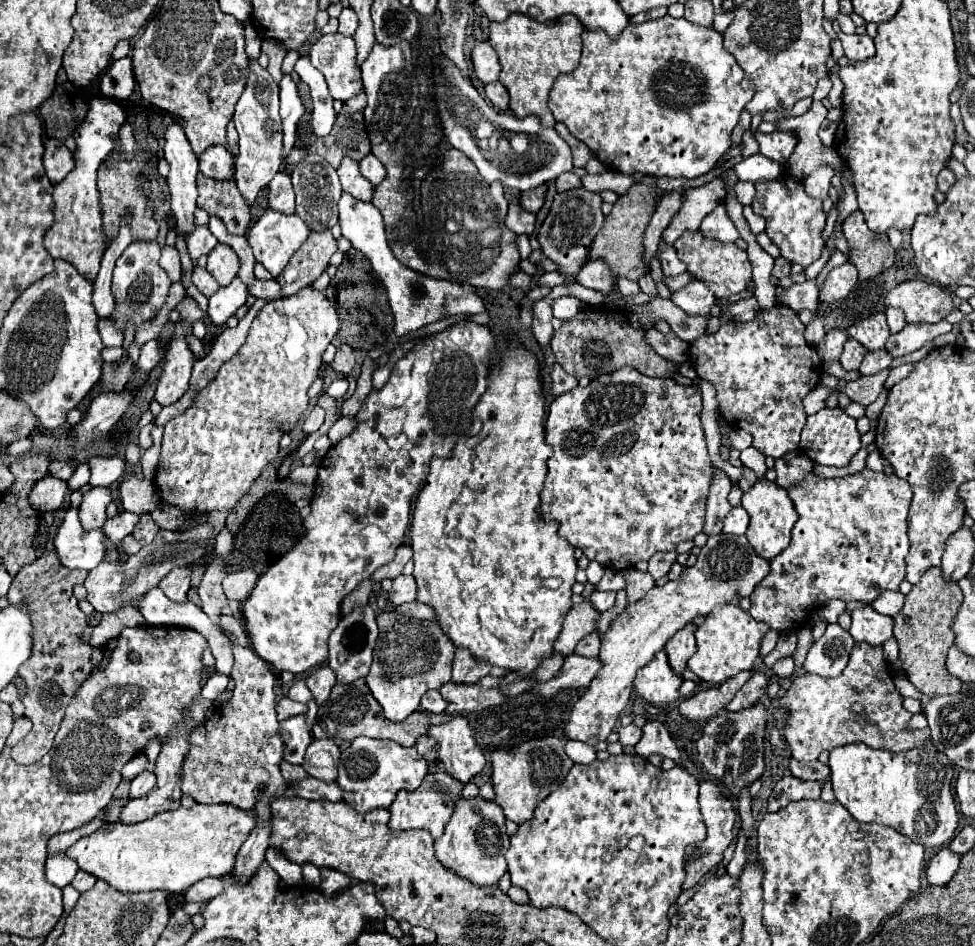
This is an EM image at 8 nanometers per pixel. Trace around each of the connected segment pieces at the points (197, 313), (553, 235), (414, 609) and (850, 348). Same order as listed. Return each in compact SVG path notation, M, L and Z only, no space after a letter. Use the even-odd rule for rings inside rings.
M190 297L184 299L182 303L178 303L178 305L176 305L176 311L186 319L186 325L188 325L188 327L192 327L196 319L202 319L202 311L200 311L198 303L196 303L194 299L190 299Z
M570 189L570 191L558 193L554 197L552 211L548 213L548 217L544 219L544 223L538 231L538 241L540 241L542 253L550 261L554 261L562 267L562 273L566 273L570 277L568 283L574 283L578 269L588 259L588 249L592 245L592 239L604 225L604 215L600 211L600 205L602 205L600 193L592 193L586 189Z
M406 603L406 605L400 605L396 607L400 613L408 615L408 617L416 617L416 619L436 619L436 613L434 609L430 609L430 605L424 605L424 603Z
M848 339L844 345L844 351L840 355L840 363L846 371L854 371L860 367L864 355L866 355L866 347L860 345L856 339Z

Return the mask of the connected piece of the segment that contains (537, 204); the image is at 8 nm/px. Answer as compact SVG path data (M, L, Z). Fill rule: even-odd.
M540 185L538 189L530 189L526 193L522 193L520 201L522 201L522 207L530 213L538 213L544 205L544 197L546 197L546 185Z

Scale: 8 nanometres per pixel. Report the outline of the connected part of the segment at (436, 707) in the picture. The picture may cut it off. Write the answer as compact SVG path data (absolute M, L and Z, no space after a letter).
M428 691L420 703L420 709L428 713L444 713L446 707L448 707L448 701L442 699L440 691Z

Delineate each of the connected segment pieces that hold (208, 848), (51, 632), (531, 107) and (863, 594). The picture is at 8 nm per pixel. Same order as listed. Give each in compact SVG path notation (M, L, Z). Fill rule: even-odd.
M196 803L190 809L176 809L170 813L160 813L150 821L142 821L136 825L118 823L110 831L96 831L90 837L82 837L76 841L68 855L78 861L80 869L92 873L98 879L114 885L116 889L124 889L124 893L140 893L140 891L170 891L170 893L184 893L188 887L198 883L204 877L224 877L232 871L236 853L240 851L242 843L256 827L256 811L244 811L234 805L200 805Z
M50 551L36 559L32 565L26 565L12 579L8 603L26 605L34 639L30 659L18 669L18 675L26 683L26 695L22 697L22 703L26 707L24 715L34 723L32 731L12 749L12 759L20 765L30 765L50 751L66 705L72 701L78 685L92 673L92 647L80 639L80 633L86 629L86 615L78 609L78 601L72 595L72 587L84 583L86 577L88 571L70 571L58 565L58 555Z
M512 13L502 23L490 23L490 45L496 49L502 61L500 83L510 93L510 111L516 117L536 115L540 117L544 127L554 127L556 120L548 109L548 93L558 75L570 73L578 67L580 51L582 51L582 35L584 27L580 25L576 15L562 15L560 19L536 23L534 19Z
M864 469L860 473L854 475L846 475L846 477L834 477L834 479L824 479L818 477L814 473L808 473L802 481L798 481L796 485L788 487L788 495L794 503L794 509L798 513L798 521L792 529L792 541L790 545L784 549L784 553L776 555L770 561L770 573L756 585L754 593L750 595L752 607L750 607L750 615L754 619L764 621L770 629L780 631L780 633L790 633L790 631L800 631L806 621L810 619L810 615L814 613L814 609L818 609L820 605L824 605L830 599L842 599L842 601L862 601L862 603L872 603L882 591L898 591L898 585L905 579L906 574L906 551L910 549L908 545L908 537L906 537L906 517L908 517L908 507L910 507L910 497L912 497L912 489L908 485L908 481L900 479L898 475L886 475L884 471L872 471L872 469Z

